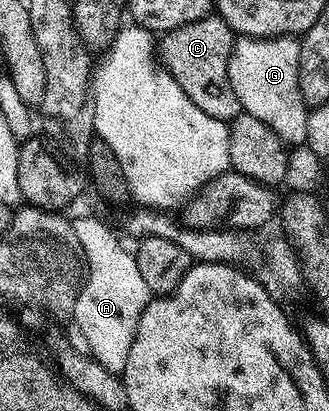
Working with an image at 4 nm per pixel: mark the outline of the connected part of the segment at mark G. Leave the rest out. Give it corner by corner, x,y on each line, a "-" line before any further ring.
238,37
228,58
228,76
231,86
245,86
245,94
236,94
242,111
257,120
263,120
286,147
301,146
306,138
306,116
308,107
298,92
298,78
295,76
295,63
299,60
300,43
294,39
258,39

